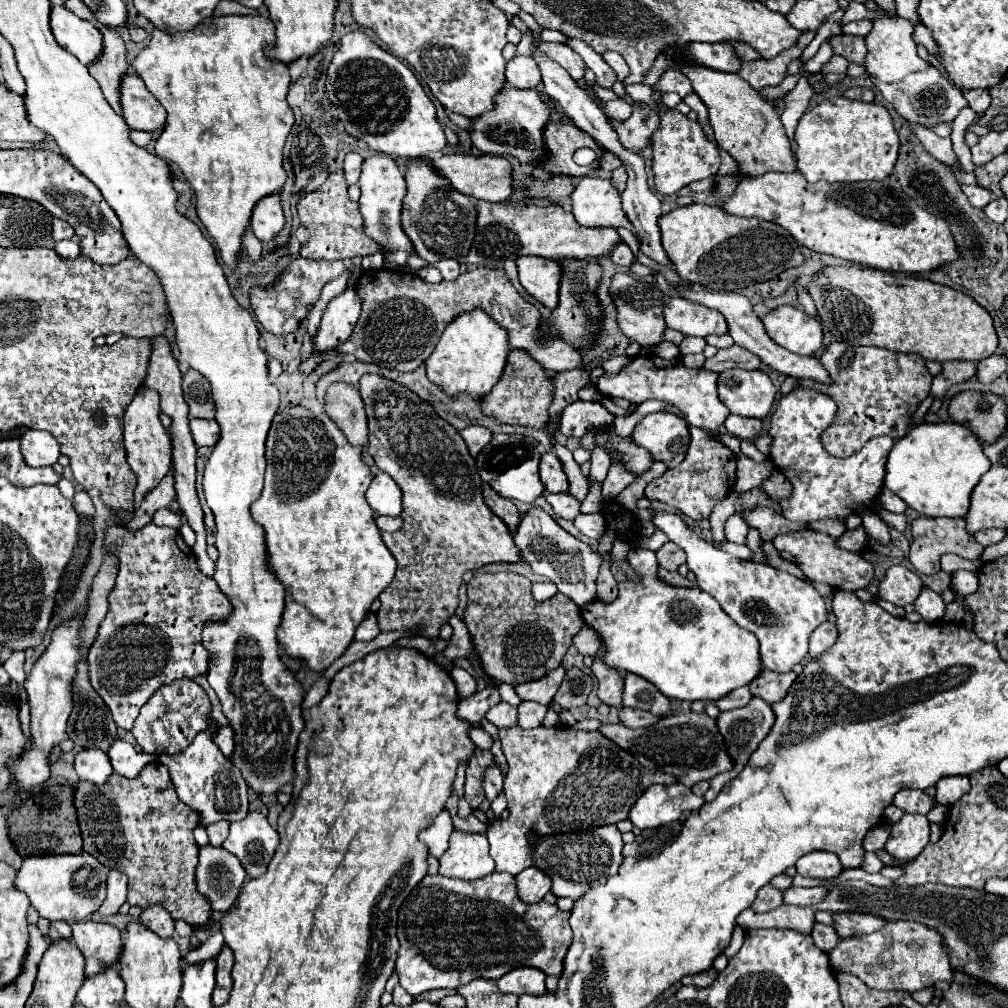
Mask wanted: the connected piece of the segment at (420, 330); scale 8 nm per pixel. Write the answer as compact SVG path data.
M475 268L461 274L453 282L429 284L413 272L391 272L391 270L365 270L356 284L361 296L362 310L359 320L345 344L337 350L353 354L361 362L395 368L399 372L413 372L431 356L445 326L459 314L473 308L483 308L495 318L507 332L513 348L529 350L531 356L541 362L553 374L573 370L581 364L583 352L563 340L537 340L537 328L541 322L537 306L529 304L513 288L505 270L499 268Z

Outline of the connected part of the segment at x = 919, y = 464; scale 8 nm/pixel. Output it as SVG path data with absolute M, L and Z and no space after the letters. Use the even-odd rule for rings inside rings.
M955 422L919 424L905 438L897 440L887 456L883 486L895 492L921 516L961 518L969 510L969 496L991 462L981 450L977 436Z

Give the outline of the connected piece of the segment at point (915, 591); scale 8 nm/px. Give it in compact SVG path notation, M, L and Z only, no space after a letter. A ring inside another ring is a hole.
M891 566L879 584L879 596L895 606L913 604L921 590L923 580L917 572L911 572L905 566Z

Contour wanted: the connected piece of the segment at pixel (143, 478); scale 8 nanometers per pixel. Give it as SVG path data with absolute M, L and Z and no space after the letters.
M145 386L139 388L133 402L125 410L125 450L127 450L127 462L131 470L137 476L137 488L135 488L135 508L147 498L147 494L157 488L157 484L163 480L171 466L171 438L169 432L163 428L159 420L159 394L155 390L149 390Z

